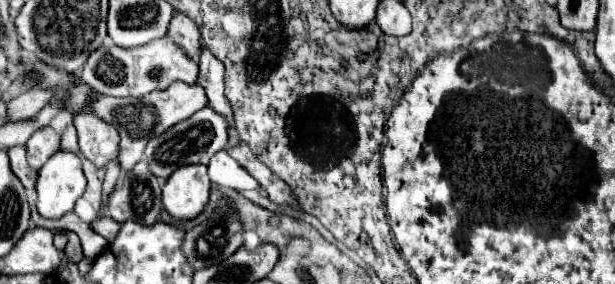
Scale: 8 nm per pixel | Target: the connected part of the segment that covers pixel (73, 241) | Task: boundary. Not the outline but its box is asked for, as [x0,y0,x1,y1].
[55,229,84,264]

